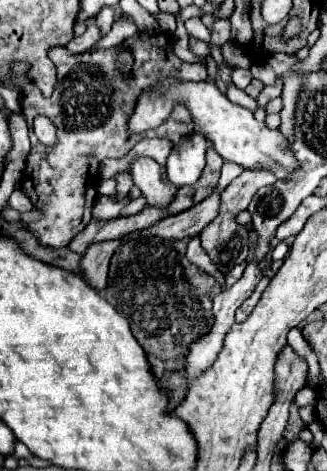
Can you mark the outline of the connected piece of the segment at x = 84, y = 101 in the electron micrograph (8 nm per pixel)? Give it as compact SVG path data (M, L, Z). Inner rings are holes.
M123 40L115 48L107 48L107 50L93 48L93 50L81 52L81 54L71 54L71 52L67 52L67 48L55 46L49 52L53 64L57 66L57 86L55 86L53 96L51 98L39 98L37 102L41 102L43 106L27 106L27 90L23 90L23 116L27 120L29 130L31 130L33 118L39 114L51 118L55 122L55 126L59 128L57 130L59 144L49 148L47 154L37 154L37 138L29 136L31 138L31 152L27 156L27 168L25 168L23 182L21 182L21 190L31 198L33 206L43 210L43 218L39 222L29 224L29 230L33 230L35 236L39 238L39 242L45 246L53 246L53 248L67 246L89 224L91 208L93 208L95 198L97 198L99 164L105 158L123 158L139 140L143 140L143 138L127 138L125 136L125 132L127 132L125 124L127 124L127 118L131 116L131 110L137 102L137 96L145 88L149 88L149 86L153 86L153 84L157 84L169 76L181 78L181 80L193 80L193 82L207 80L207 70L205 70L203 62L195 62L195 64L183 62L175 56L175 52L169 52L169 56L151 56L147 60L143 60L143 56L133 56L133 66L125 74L119 70L119 62L117 62L119 52L125 52L125 50L127 50L127 40Z

